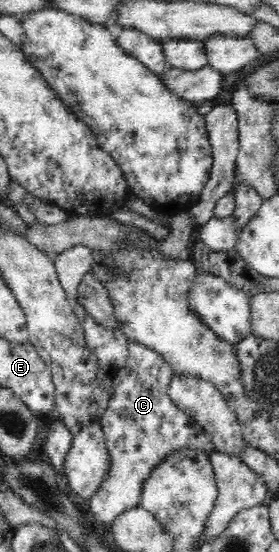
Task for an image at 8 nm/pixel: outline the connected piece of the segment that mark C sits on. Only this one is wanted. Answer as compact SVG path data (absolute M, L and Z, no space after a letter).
M129 341L125 367L112 378L108 406L100 419L108 449L105 479L86 501L87 511L102 530L126 509L139 505L142 481L162 456L183 446L198 447L208 453L213 451L206 431L173 403L168 392L173 377L173 368L163 355Z

